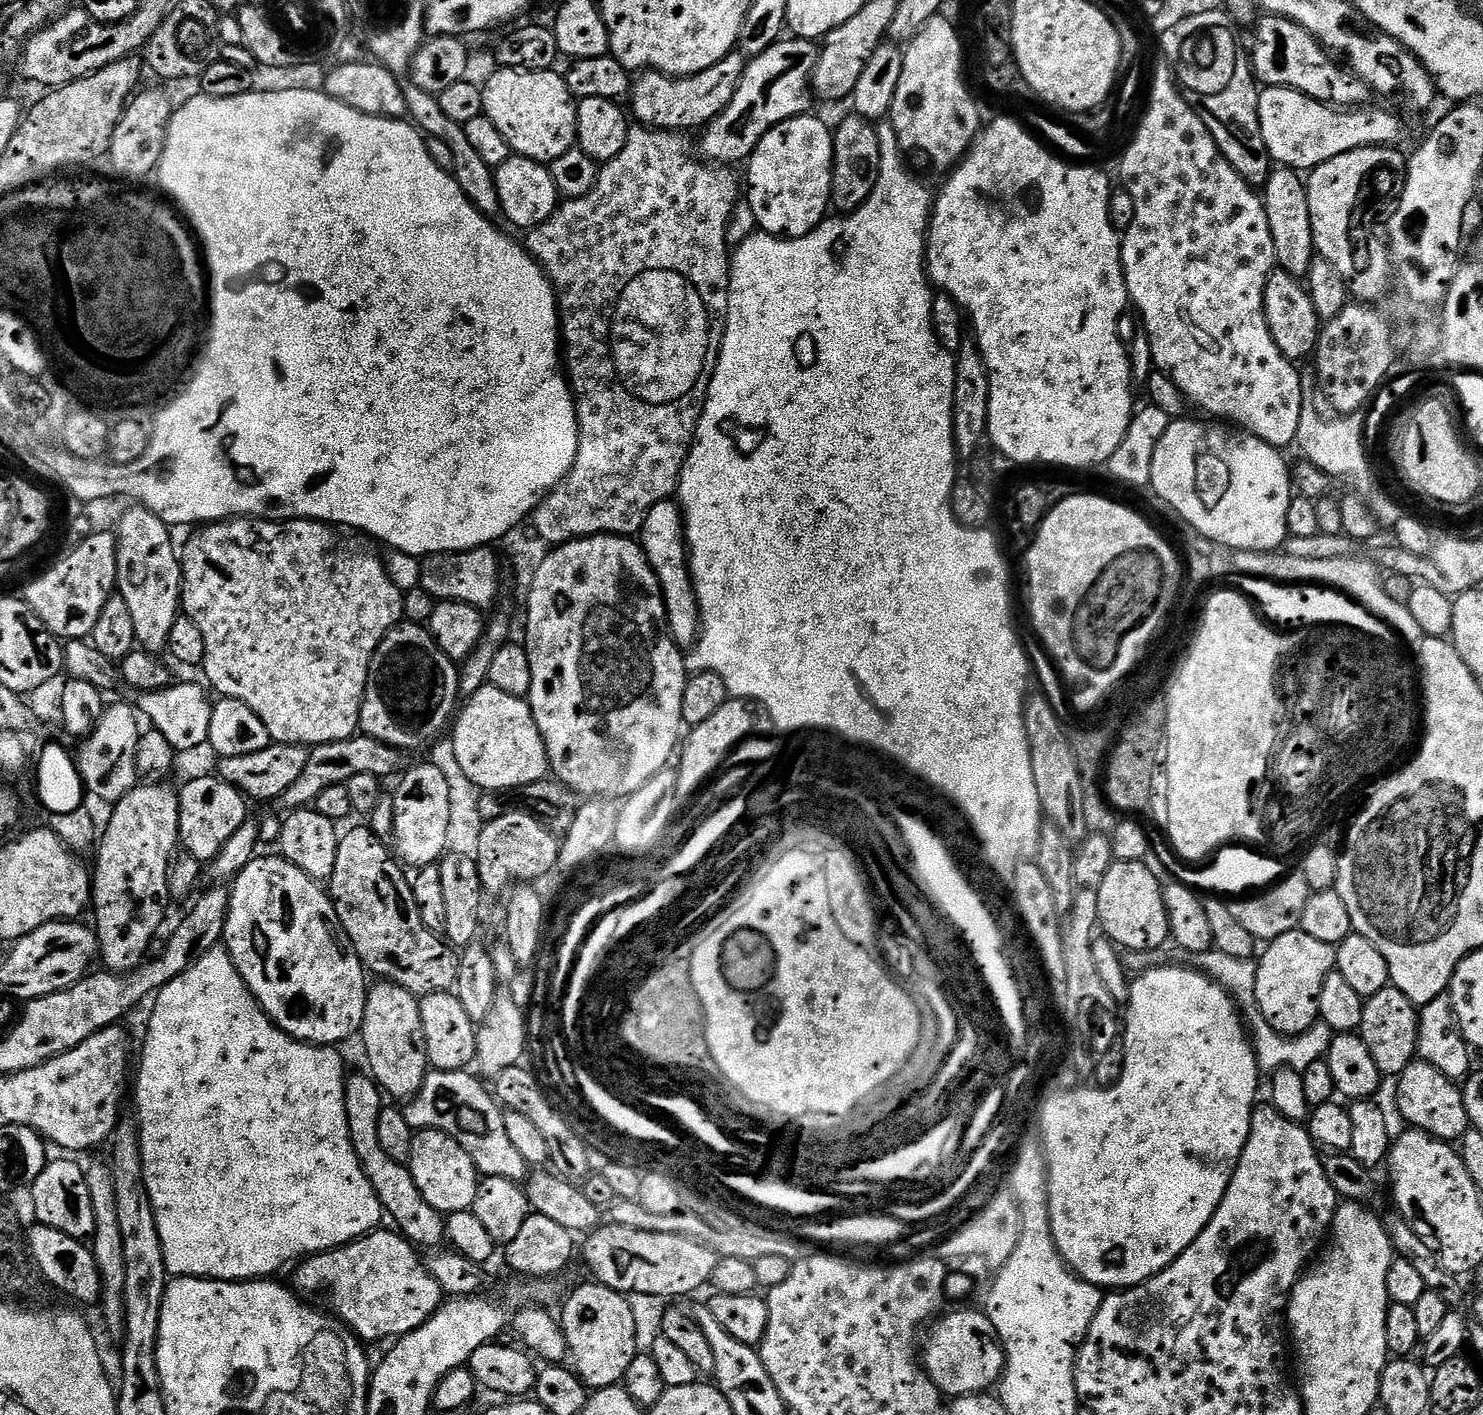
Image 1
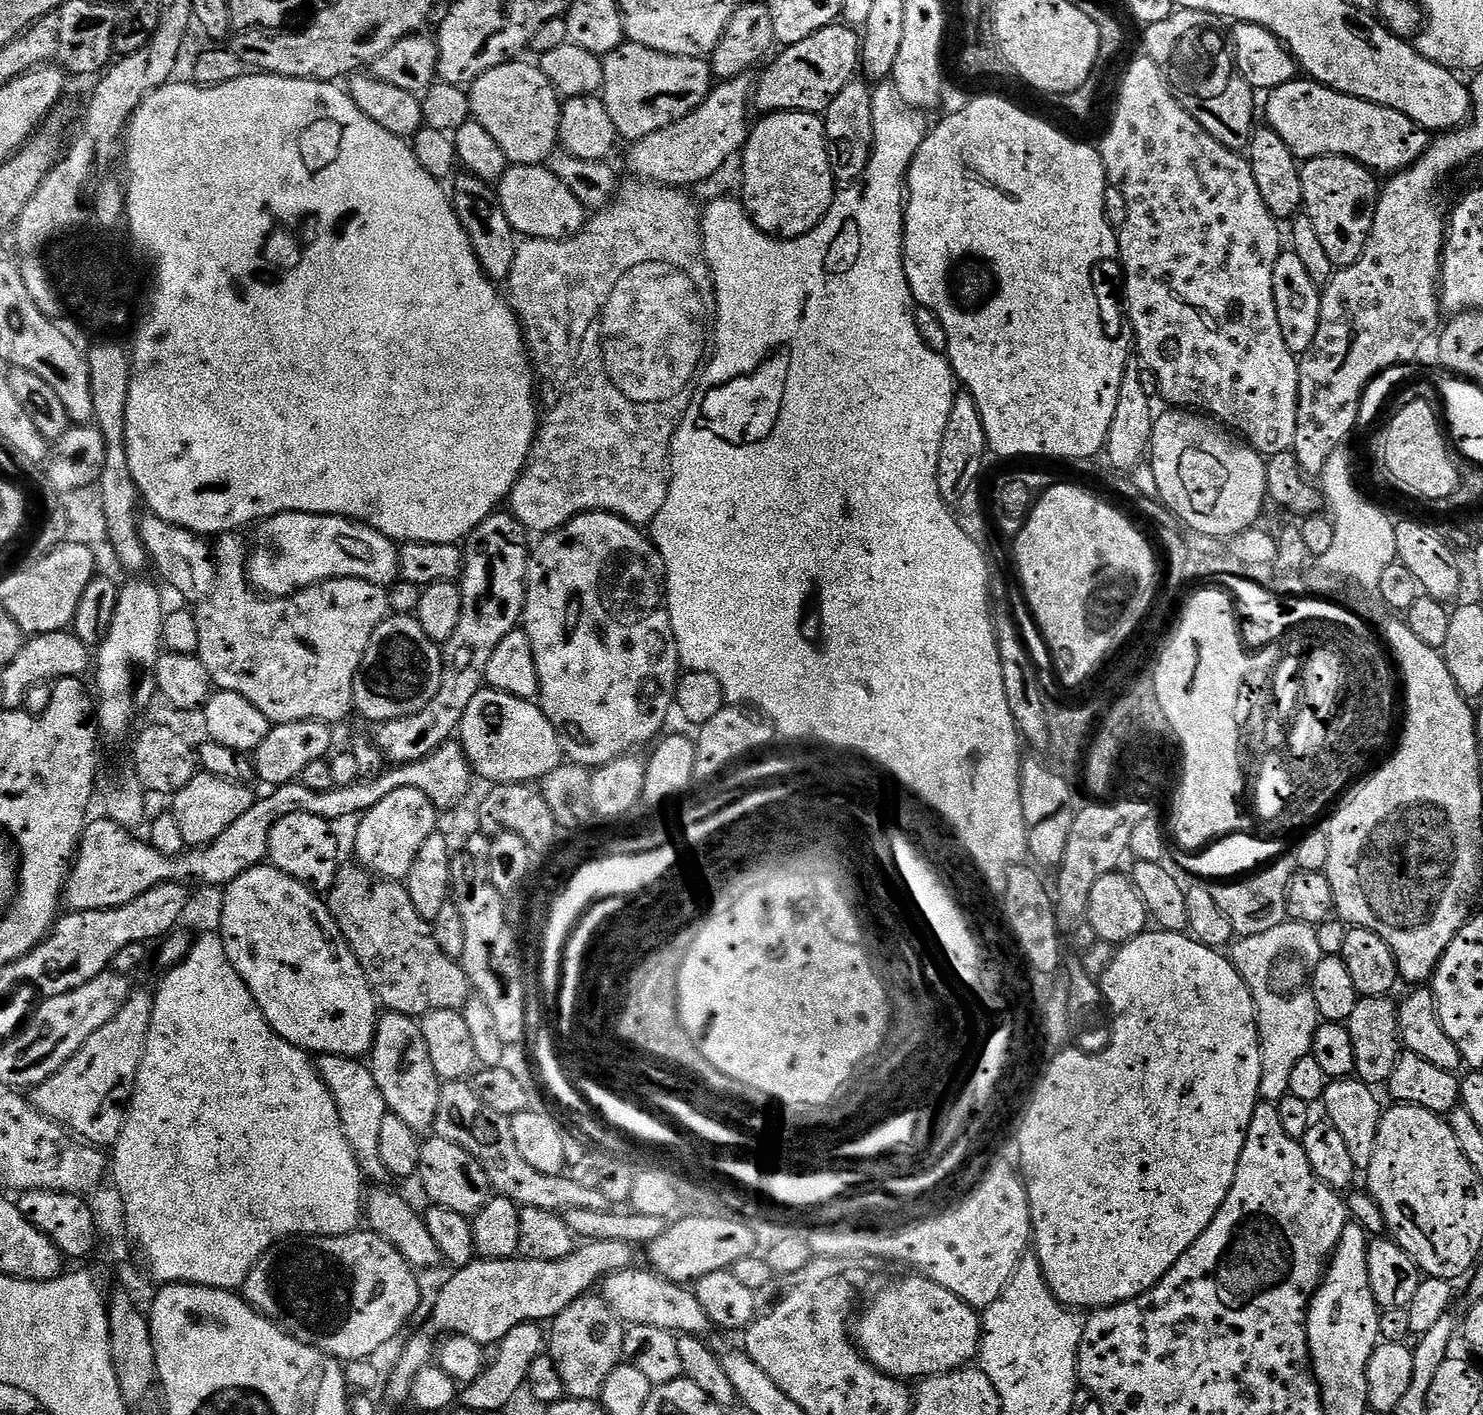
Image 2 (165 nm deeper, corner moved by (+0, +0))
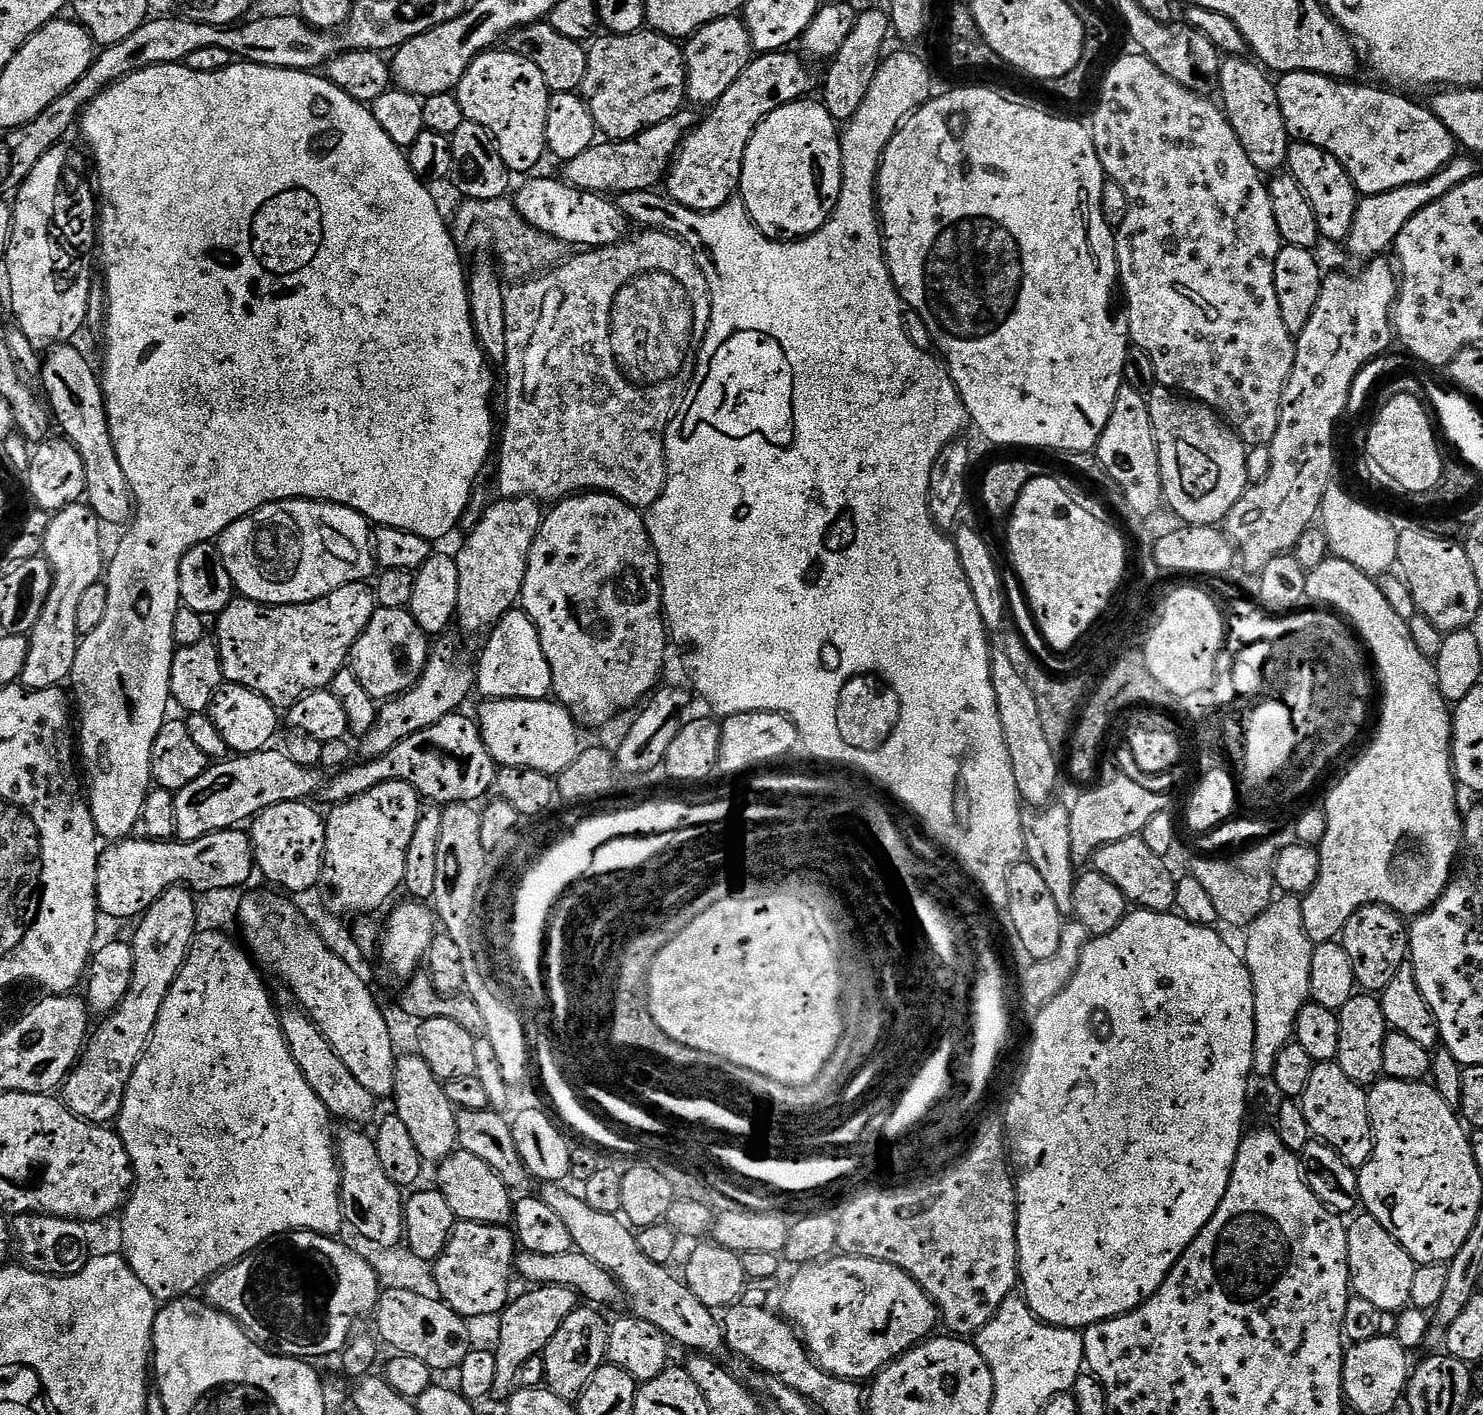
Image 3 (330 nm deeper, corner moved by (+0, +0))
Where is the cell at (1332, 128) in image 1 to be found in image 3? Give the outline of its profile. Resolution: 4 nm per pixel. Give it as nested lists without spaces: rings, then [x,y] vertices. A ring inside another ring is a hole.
[[[1285,72],[1279,77],[1276,84],[1276,93],[1278,94],[1278,102],[1282,106],[1282,118],[1286,122],[1286,130],[1289,137],[1293,141],[1313,144],[1322,150],[1326,150],[1330,154],[1334,154],[1334,158],[1338,158],[1338,162],[1342,162],[1342,166],[1346,170],[1346,174],[1352,180],[1353,186],[1356,187],[1357,193],[1361,197],[1370,195],[1378,195],[1390,190],[1398,190],[1398,186],[1410,186],[1418,182],[1426,182],[1426,178],[1430,178],[1434,174],[1438,174],[1438,170],[1445,168],[1452,161],[1453,156],[1457,155],[1458,145],[1455,138],[1450,134],[1450,130],[1446,130],[1446,126],[1442,126],[1442,122],[1432,113],[1431,107],[1415,104],[1412,100],[1407,100],[1404,96],[1399,96],[1399,91],[1385,90],[1380,88],[1367,88],[1364,84],[1352,84],[1356,82],[1345,82],[1340,78],[1331,76],[1323,76],[1317,72]]]

